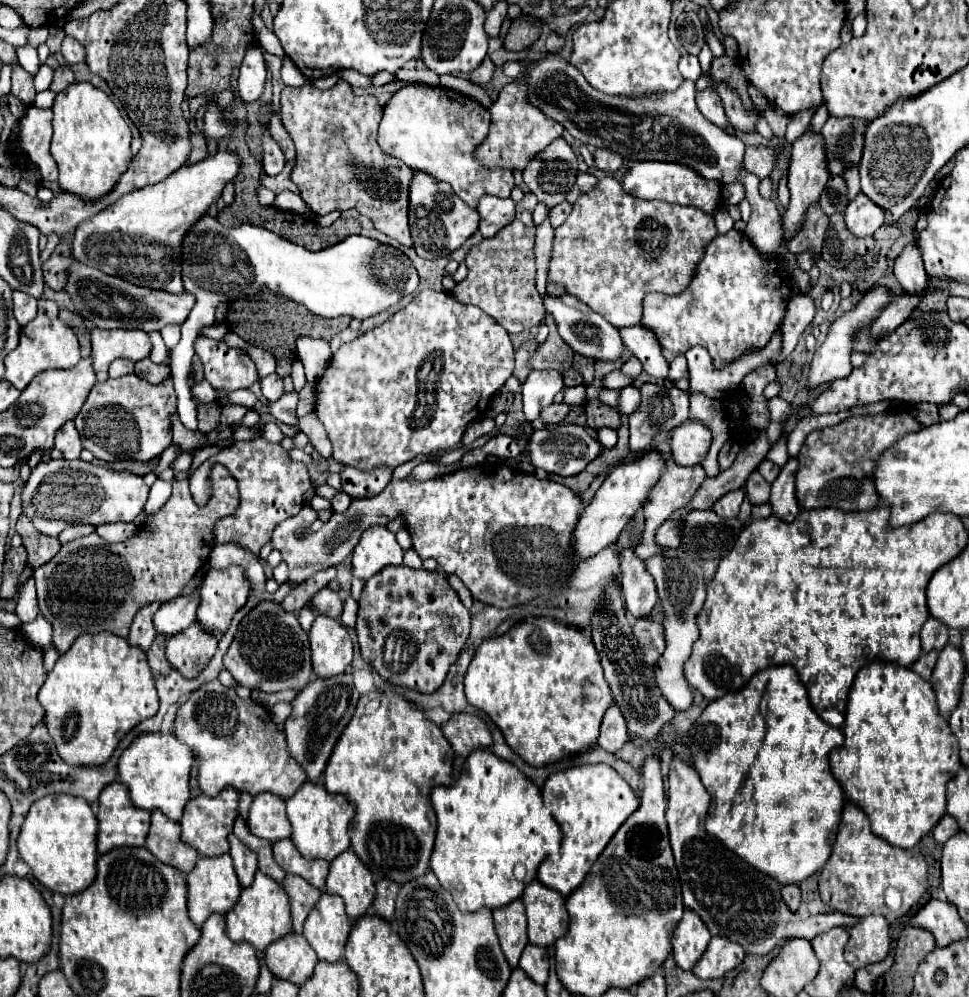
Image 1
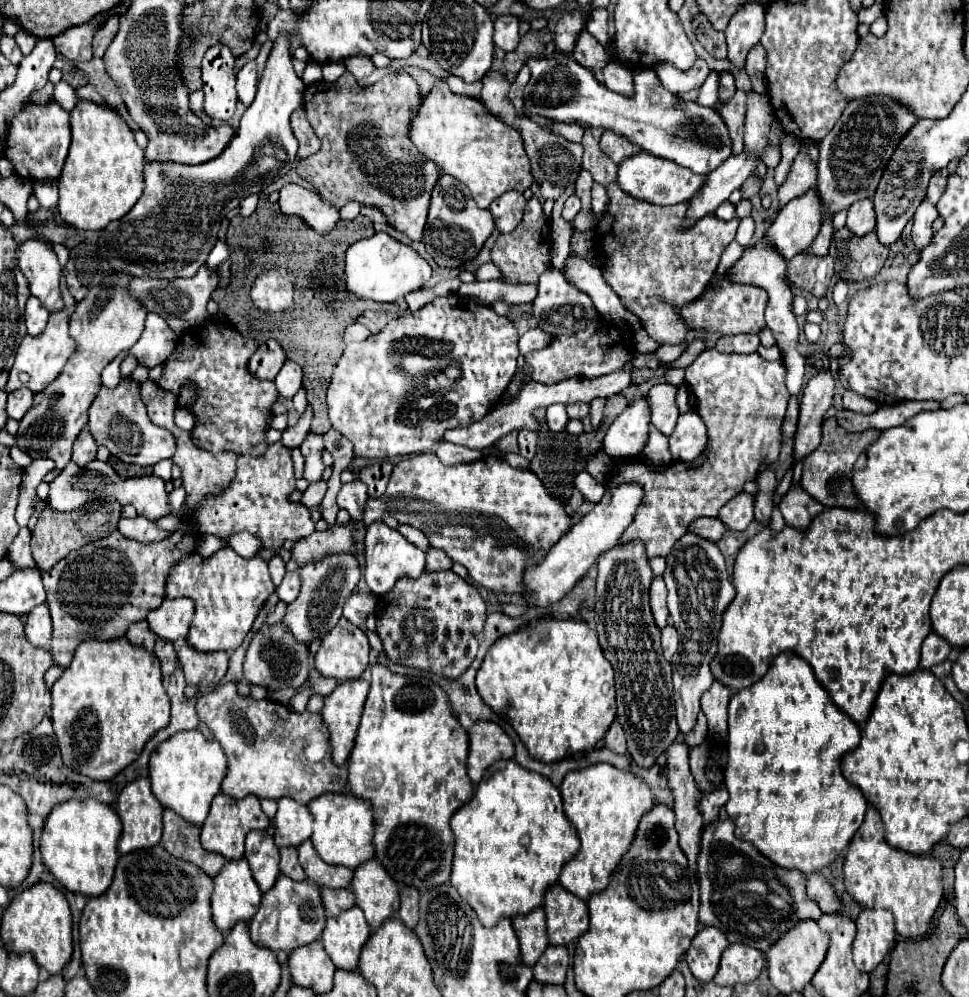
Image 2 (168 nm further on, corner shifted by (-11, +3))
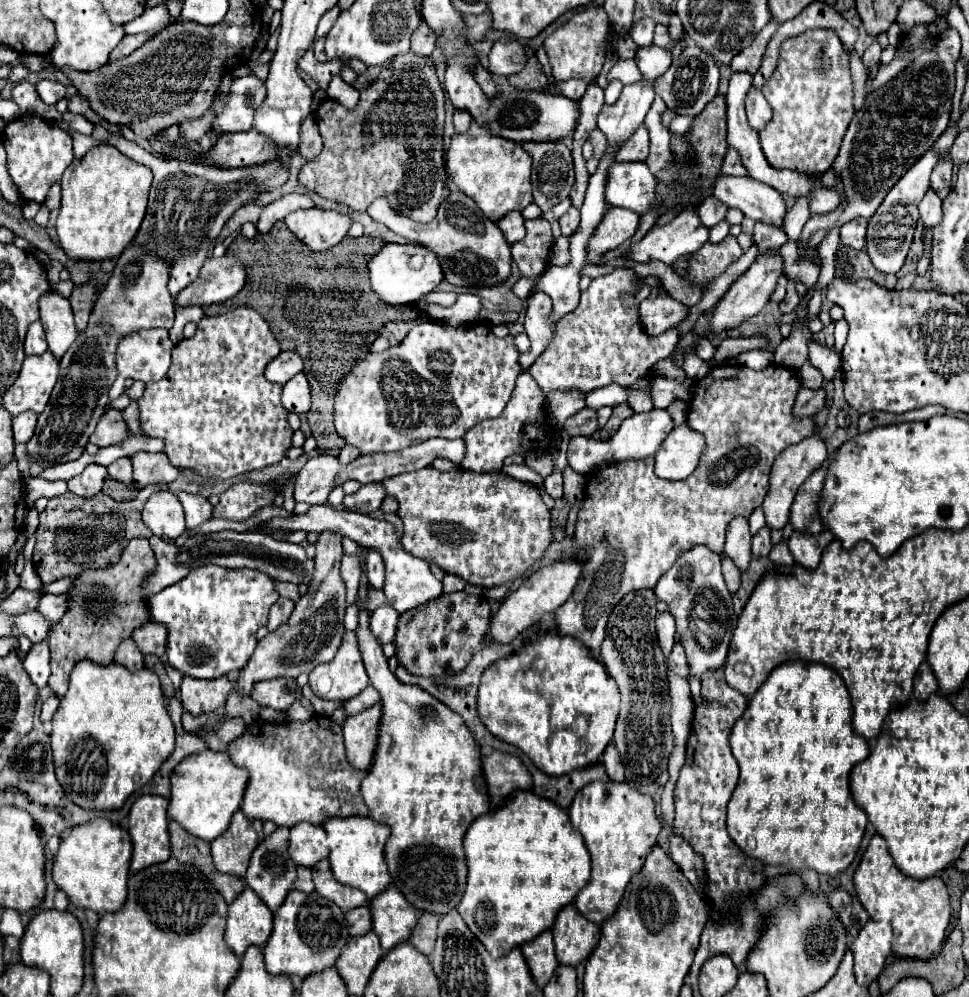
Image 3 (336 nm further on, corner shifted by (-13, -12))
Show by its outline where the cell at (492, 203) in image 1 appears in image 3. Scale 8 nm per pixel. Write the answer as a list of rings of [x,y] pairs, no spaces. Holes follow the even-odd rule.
[[[508,212],[500,222],[498,222],[498,228],[502,230],[502,234],[506,236],[508,244],[514,244],[518,240],[522,240],[526,236],[526,230],[524,230],[524,218],[520,212]]]

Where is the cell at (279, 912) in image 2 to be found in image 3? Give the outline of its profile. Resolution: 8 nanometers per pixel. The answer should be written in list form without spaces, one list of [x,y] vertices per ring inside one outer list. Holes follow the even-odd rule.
[[[290,890],[284,904],[274,914],[272,934],[262,948],[264,964],[272,974],[296,974],[300,978],[322,972],[334,966],[348,936],[348,930],[344,930],[344,912],[336,904],[322,898],[318,892],[306,894]]]

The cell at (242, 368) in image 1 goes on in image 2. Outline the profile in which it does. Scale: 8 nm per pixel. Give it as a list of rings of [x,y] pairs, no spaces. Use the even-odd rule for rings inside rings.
[[[268,339],[260,345],[260,349],[250,359],[250,373],[258,379],[274,381],[282,365],[286,363],[286,351],[276,339]]]

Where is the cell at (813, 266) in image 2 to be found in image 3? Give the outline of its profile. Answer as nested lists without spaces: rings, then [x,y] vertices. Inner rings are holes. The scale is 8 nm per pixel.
[[[788,282],[788,286],[786,286],[786,296],[784,296],[784,300],[780,302],[780,312],[782,312],[782,314],[792,312],[792,310],[798,306],[798,302],[800,302],[800,298],[798,298],[798,294],[796,294],[796,290],[794,290],[794,284]]]

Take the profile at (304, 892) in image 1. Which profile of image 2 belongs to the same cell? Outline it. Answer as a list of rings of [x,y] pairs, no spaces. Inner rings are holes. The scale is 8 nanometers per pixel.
[[[320,887],[320,891],[322,891],[322,901],[328,917],[338,917],[338,913],[354,907],[354,893],[350,893],[350,889]]]

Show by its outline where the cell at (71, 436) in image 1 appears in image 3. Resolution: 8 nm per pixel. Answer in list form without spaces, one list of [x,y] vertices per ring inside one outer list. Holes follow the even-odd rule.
[[[92,462],[84,468],[82,474],[68,480],[68,490],[78,494],[78,496],[94,496],[102,490],[102,484],[104,484],[106,476],[108,476],[106,466],[100,466],[100,464]]]

